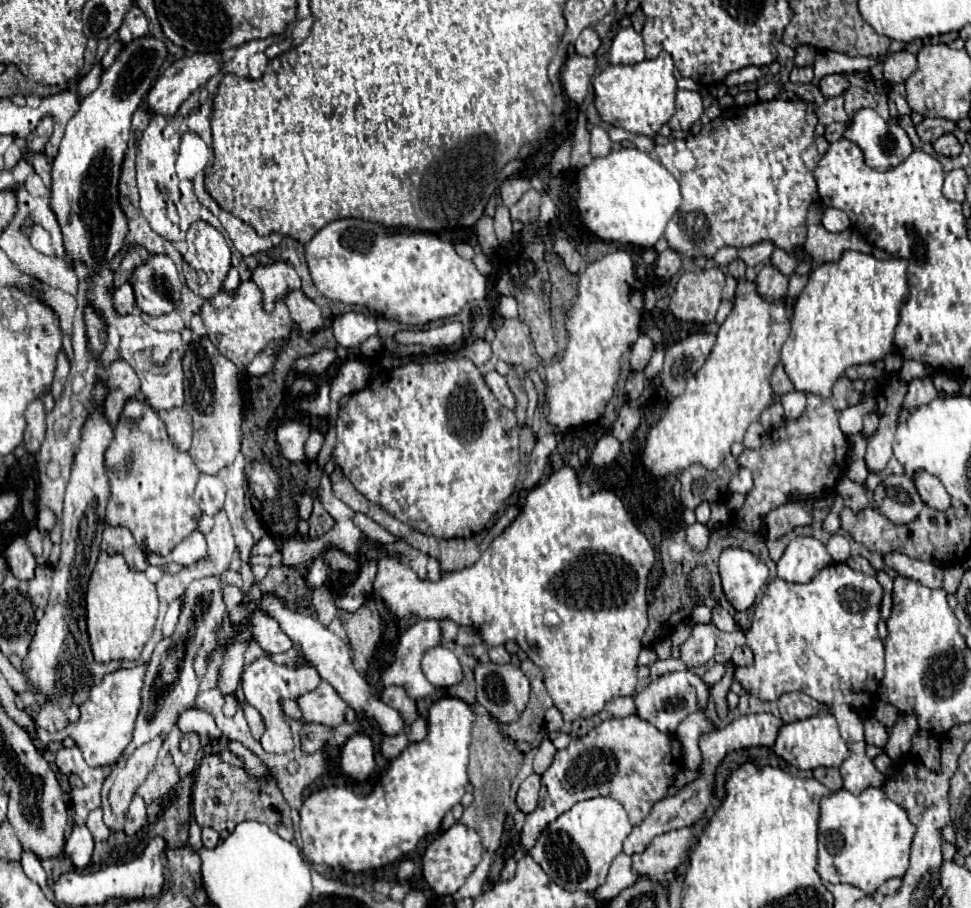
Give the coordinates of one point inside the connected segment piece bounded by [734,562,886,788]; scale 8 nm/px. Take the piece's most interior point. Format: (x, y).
(793, 623)

